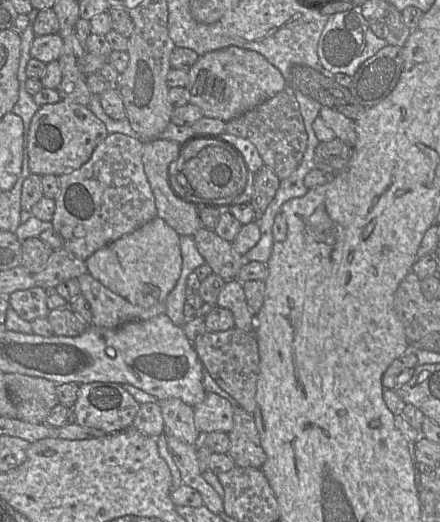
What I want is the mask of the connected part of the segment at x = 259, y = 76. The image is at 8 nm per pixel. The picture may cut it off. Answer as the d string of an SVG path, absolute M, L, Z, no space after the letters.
M229 46L199 56L188 74L188 83L185 88L189 94L189 103L199 107L203 116L219 119L223 122L228 122L254 109L287 86L281 72L270 64L264 56L253 50L236 46Z

